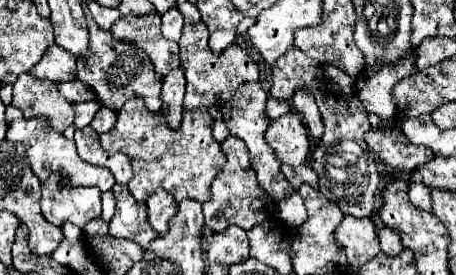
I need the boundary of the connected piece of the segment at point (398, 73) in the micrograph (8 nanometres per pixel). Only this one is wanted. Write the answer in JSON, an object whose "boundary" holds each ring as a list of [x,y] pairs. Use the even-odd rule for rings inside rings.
{"boundary":[[[413,53],[401,59],[395,65],[385,65],[381,69],[365,69],[357,77],[357,97],[369,113],[375,113],[383,119],[391,119],[395,115],[395,103],[391,97],[391,89],[397,81],[411,75],[413,69]]]}

